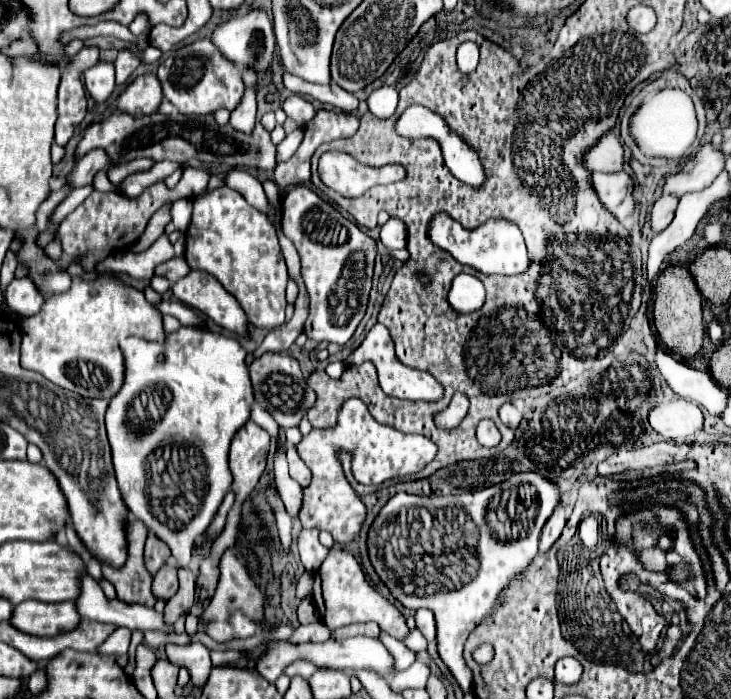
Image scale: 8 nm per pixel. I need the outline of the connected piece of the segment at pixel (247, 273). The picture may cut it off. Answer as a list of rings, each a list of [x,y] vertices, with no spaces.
[[[222,186],[214,192],[202,194],[194,198],[194,212],[192,212],[192,222],[186,230],[186,262],[192,270],[204,270],[212,274],[234,298],[238,298],[238,304],[248,316],[248,324],[256,328],[278,328],[284,324],[284,292],[286,292],[286,282],[288,282],[288,268],[278,244],[276,230],[272,222],[262,216],[262,212],[254,210],[242,194],[236,190],[230,190],[228,186]]]

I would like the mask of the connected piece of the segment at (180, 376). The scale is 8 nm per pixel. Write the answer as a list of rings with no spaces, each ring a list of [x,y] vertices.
[[[188,326],[168,334],[164,344],[138,340],[124,342],[122,350],[126,360],[124,386],[110,400],[106,412],[106,430],[118,488],[128,512],[168,544],[178,566],[188,566],[194,540],[210,526],[232,486],[228,468],[230,440],[238,428],[248,422],[250,404],[254,400],[244,364],[246,352],[236,338]]]

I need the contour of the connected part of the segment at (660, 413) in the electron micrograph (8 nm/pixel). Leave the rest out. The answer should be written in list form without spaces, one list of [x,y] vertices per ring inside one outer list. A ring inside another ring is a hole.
[[[668,400],[648,412],[650,426],[666,440],[684,442],[702,428],[702,410],[688,400]]]

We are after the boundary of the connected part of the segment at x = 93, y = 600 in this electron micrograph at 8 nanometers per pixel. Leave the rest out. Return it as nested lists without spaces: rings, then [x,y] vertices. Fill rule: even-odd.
[[[82,576],[82,596],[78,596],[74,602],[78,604],[78,614],[88,620],[96,622],[110,622],[118,626],[126,626],[130,630],[168,630],[172,632],[172,626],[166,626],[162,620],[162,614],[154,612],[154,608],[146,608],[140,604],[126,604],[118,598],[108,600],[98,586],[98,582],[90,576]]]

